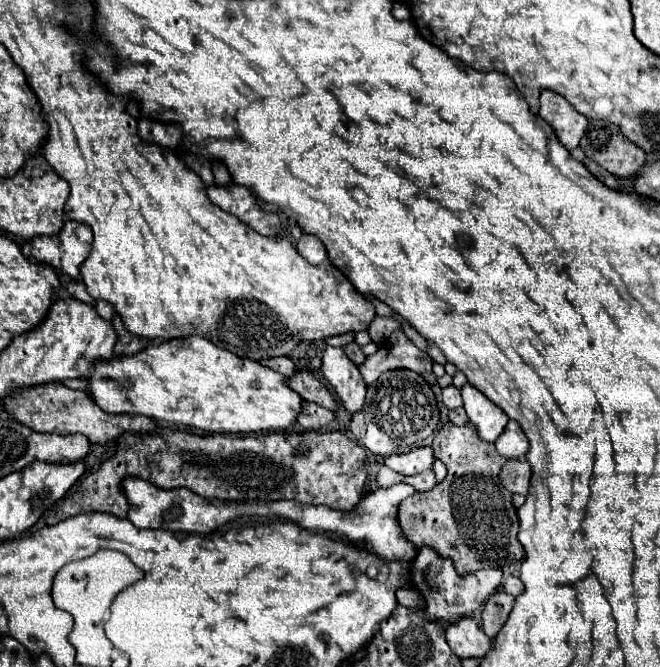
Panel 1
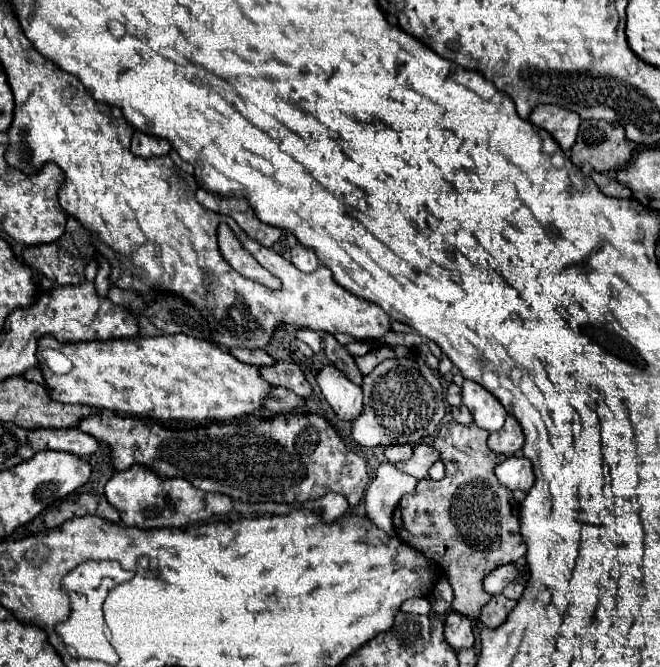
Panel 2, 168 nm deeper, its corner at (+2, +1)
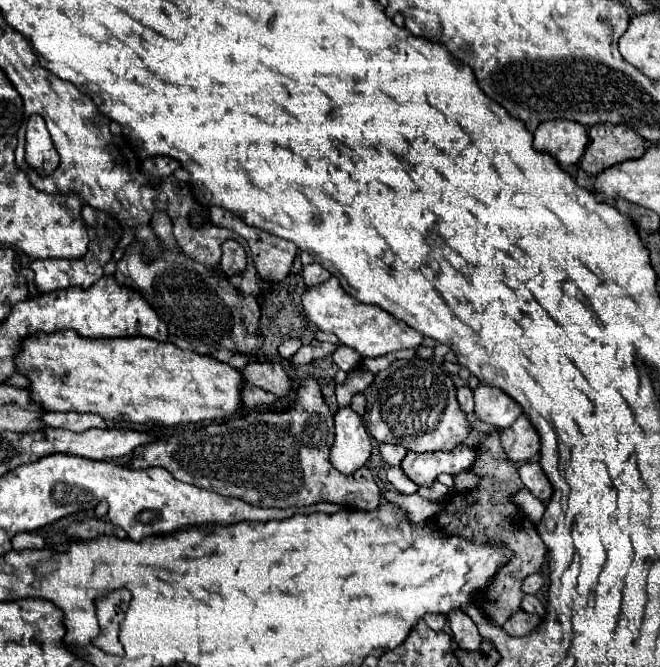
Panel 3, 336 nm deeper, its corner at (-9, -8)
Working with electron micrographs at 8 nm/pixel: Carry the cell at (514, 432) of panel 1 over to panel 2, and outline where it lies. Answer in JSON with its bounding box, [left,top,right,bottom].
[489,416,523,456]

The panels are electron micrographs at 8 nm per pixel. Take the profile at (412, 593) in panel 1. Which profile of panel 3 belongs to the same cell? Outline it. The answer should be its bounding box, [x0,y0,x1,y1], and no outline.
[424,613,446,629]

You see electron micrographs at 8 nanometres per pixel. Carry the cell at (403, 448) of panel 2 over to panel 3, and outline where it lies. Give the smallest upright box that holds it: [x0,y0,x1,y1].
[380,443,406,465]

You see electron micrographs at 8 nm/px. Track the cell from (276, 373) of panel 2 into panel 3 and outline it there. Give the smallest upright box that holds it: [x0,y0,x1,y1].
[242,361,292,395]

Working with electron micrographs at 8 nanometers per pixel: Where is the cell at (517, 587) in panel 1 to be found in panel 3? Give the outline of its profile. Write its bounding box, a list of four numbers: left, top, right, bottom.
[522,595,546,615]

